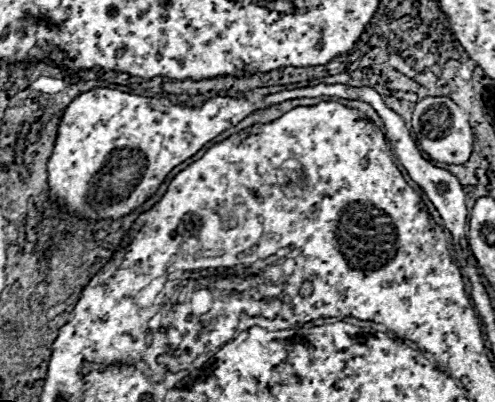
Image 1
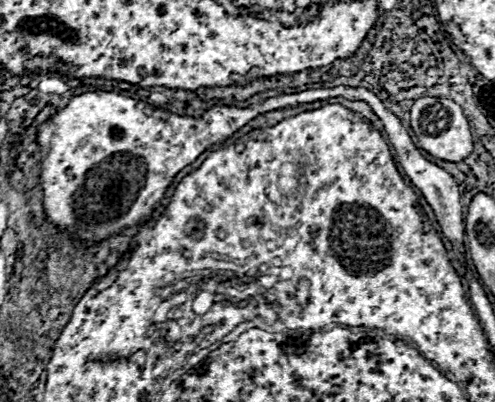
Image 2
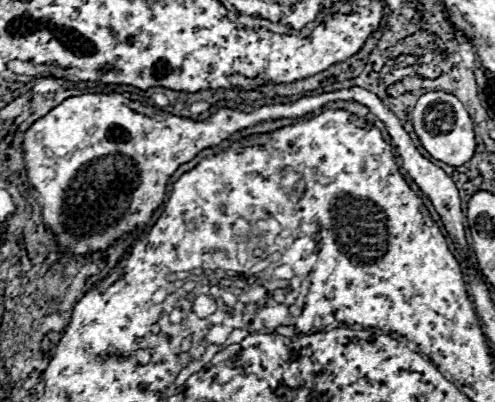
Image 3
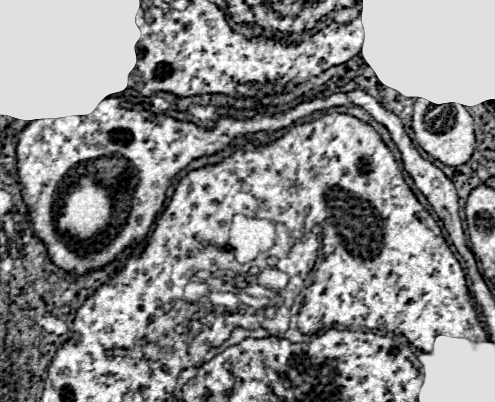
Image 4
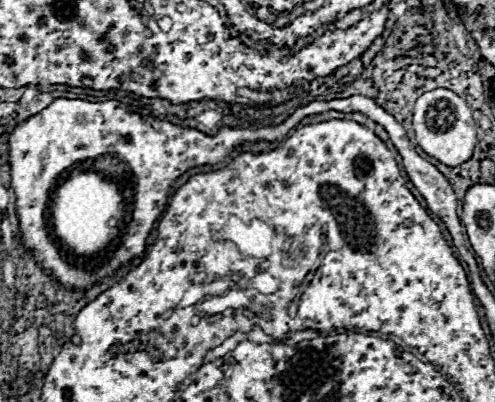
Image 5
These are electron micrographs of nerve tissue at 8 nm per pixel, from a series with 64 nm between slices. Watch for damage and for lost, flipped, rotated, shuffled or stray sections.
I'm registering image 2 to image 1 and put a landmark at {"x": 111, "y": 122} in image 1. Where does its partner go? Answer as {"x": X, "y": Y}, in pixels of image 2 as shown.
{"x": 113, "y": 123}

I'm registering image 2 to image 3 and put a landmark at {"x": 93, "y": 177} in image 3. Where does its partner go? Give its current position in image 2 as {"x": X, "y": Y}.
{"x": 95, "y": 179}

